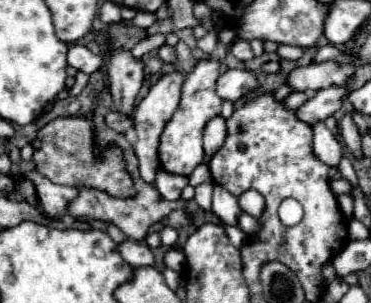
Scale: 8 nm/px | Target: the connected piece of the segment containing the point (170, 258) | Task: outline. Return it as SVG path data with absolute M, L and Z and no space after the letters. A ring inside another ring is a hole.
M177 249L167 251L167 255L165 255L165 267L181 273L183 271L183 265L185 265L185 257L183 257L181 251L177 251Z

